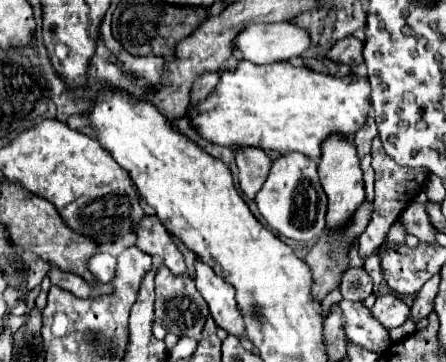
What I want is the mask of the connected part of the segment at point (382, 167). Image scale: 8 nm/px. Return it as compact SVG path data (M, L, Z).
M380 138L372 140L372 168L376 172L376 200L374 200L374 212L372 212L372 220L366 226L366 230L360 234L360 256L366 258L368 254L372 254L374 248L378 248L384 242L384 236L388 232L388 228L392 226L392 222L400 216L400 212L408 206L410 200L414 200L428 182L430 170L426 168L406 168L396 164L382 148Z

